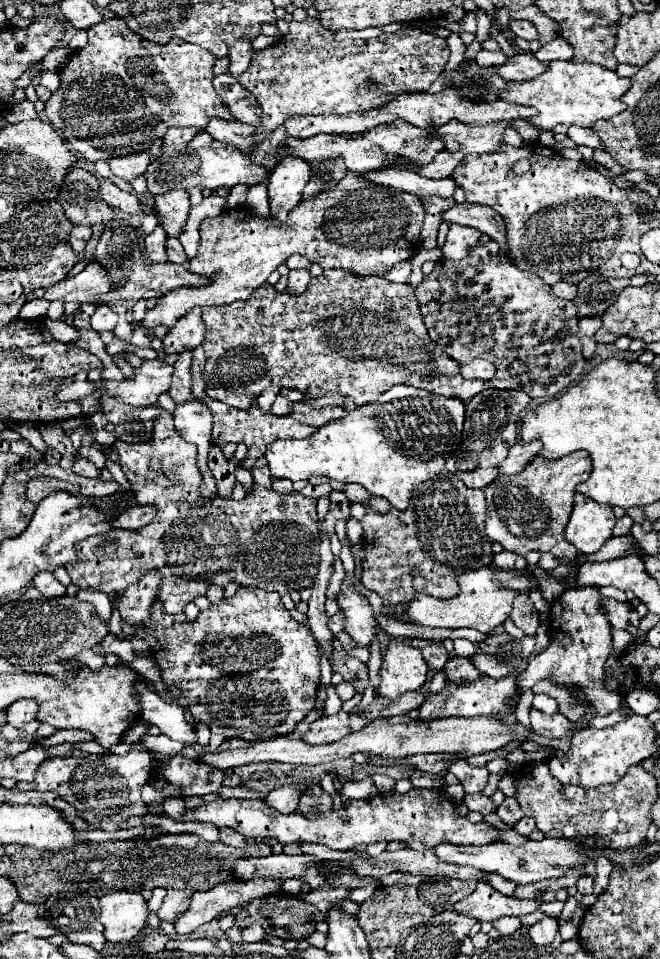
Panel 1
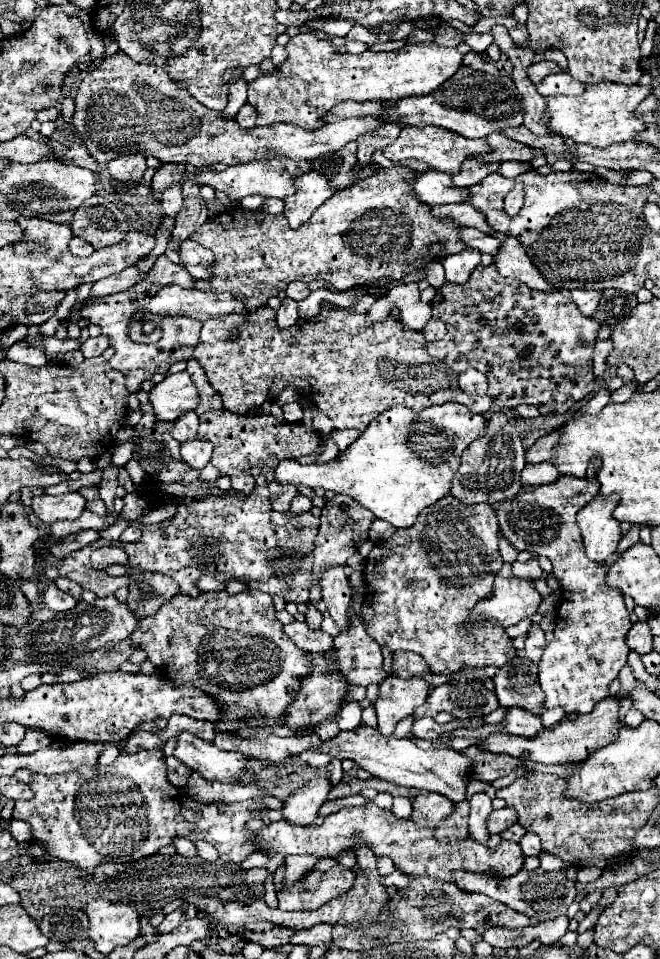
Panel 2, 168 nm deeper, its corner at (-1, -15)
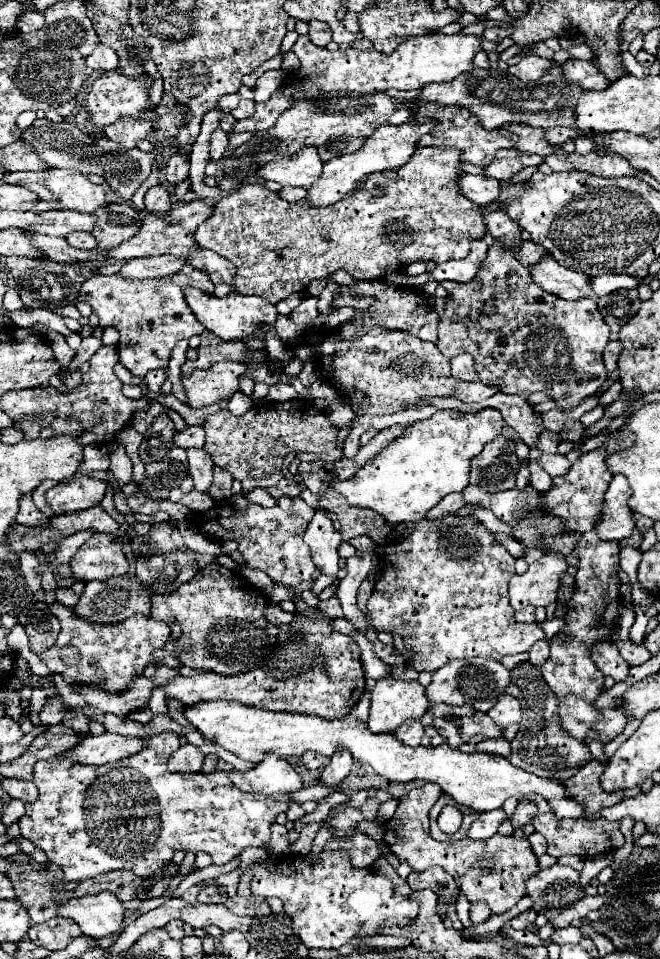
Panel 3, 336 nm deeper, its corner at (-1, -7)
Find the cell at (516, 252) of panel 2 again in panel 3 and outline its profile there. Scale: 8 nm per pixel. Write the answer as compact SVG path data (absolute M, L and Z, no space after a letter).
M546 256L542 262L534 264L530 268L530 274L540 288L562 300L596 298L590 286L592 278L582 272L574 272L572 268L560 266L556 260L552 260L552 256Z

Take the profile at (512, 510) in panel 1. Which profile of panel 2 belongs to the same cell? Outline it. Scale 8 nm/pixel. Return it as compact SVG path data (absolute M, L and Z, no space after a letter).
M596 458L589 463L586 478L560 476L552 484L536 486L500 502L496 510L502 536L518 552L526 550L536 556L546 556L554 566L552 576L562 584L564 598L558 606L554 638L548 642L538 662L538 678L546 696L544 706L562 706L568 714L588 714L600 700L608 698L608 686L630 654L624 640L632 626L630 614L620 592L606 586L606 568L586 558L580 528L576 524L576 512L598 494L600 484L592 478L601 467L600 460Z

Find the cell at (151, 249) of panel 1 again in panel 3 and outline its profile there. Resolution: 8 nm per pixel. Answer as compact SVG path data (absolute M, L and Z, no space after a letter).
M186 264L172 278L124 279L120 274L102 276L96 274L80 288L80 300L88 302L100 318L100 326L114 326L120 332L118 356L120 362L134 374L144 378L150 370L168 368L170 352L178 340L192 338L204 332L204 326L196 322L196 316L184 300L184 288L194 286L202 292L214 294L214 284L206 272L200 272Z

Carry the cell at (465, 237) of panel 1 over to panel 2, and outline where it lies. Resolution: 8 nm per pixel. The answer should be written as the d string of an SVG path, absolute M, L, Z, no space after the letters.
M464 248L462 252L450 254L444 258L444 270L446 270L446 280L454 284L464 284L474 268L480 264L480 252L474 248Z

